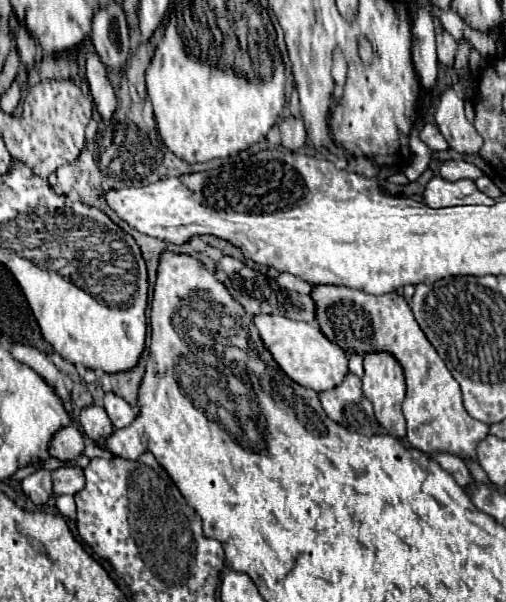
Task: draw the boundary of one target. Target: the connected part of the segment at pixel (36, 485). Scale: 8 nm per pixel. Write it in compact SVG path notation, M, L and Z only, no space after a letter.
M40 469L34 475L26 477L22 481L22 491L36 503L36 505L44 505L48 501L48 497L52 495L52 479L50 479L50 471Z

